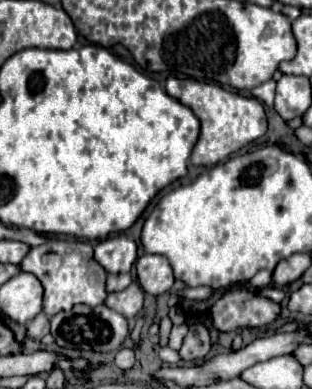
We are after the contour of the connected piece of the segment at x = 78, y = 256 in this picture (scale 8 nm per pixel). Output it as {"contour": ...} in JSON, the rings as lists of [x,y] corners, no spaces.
{"contour":[[[49,239],[37,247],[31,247],[29,253],[19,263],[19,269],[33,273],[43,285],[43,313],[53,317],[59,311],[69,311],[73,305],[83,303],[89,307],[101,305],[107,297],[105,277],[107,271],[93,259],[93,247],[87,241],[79,239]]]}

